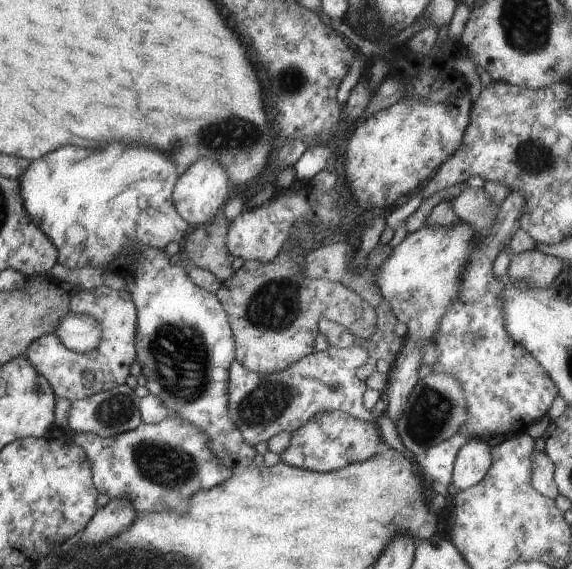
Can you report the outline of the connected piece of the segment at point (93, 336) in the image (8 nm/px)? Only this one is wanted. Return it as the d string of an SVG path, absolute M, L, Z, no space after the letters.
M69 311L55 329L54 335L70 351L76 353L89 353L95 351L101 341L101 327L93 315L73 313Z

